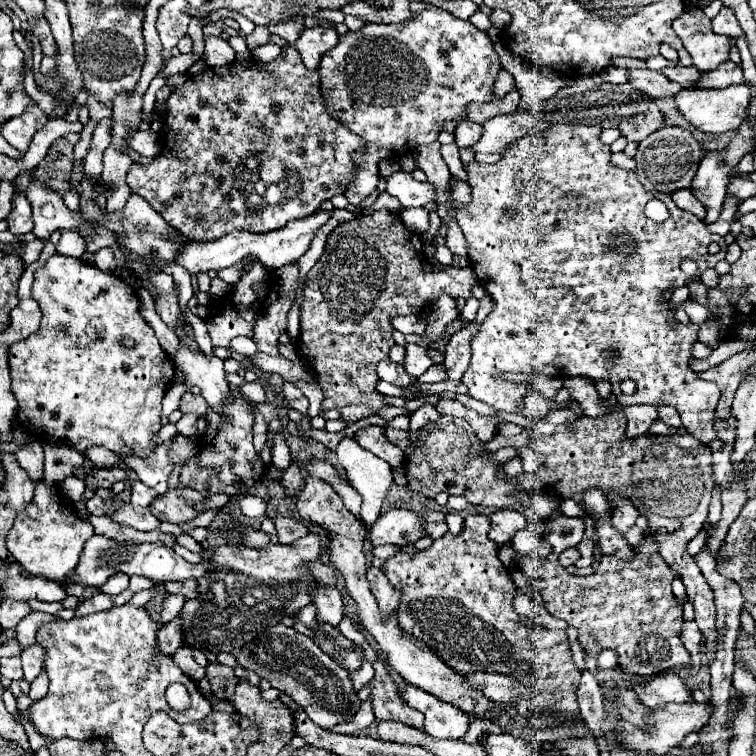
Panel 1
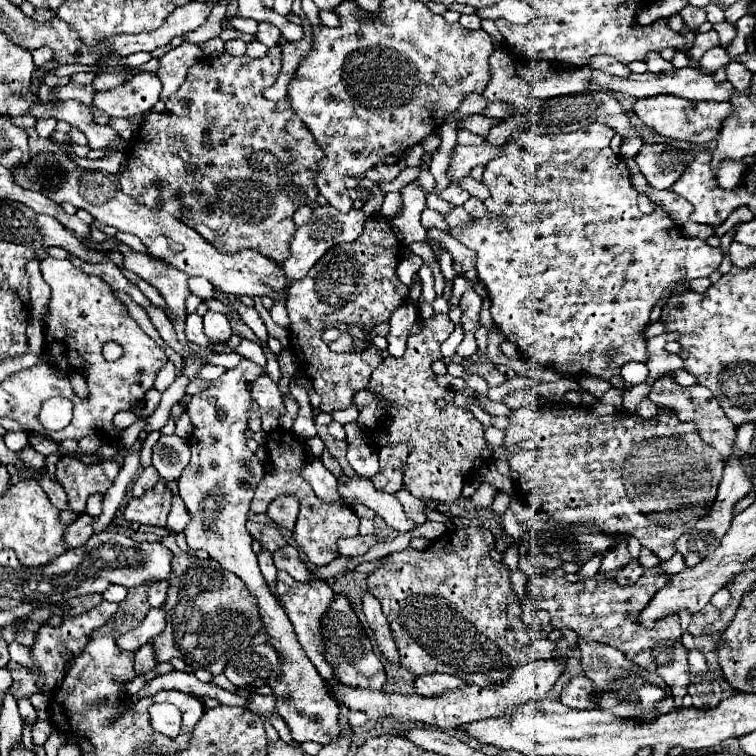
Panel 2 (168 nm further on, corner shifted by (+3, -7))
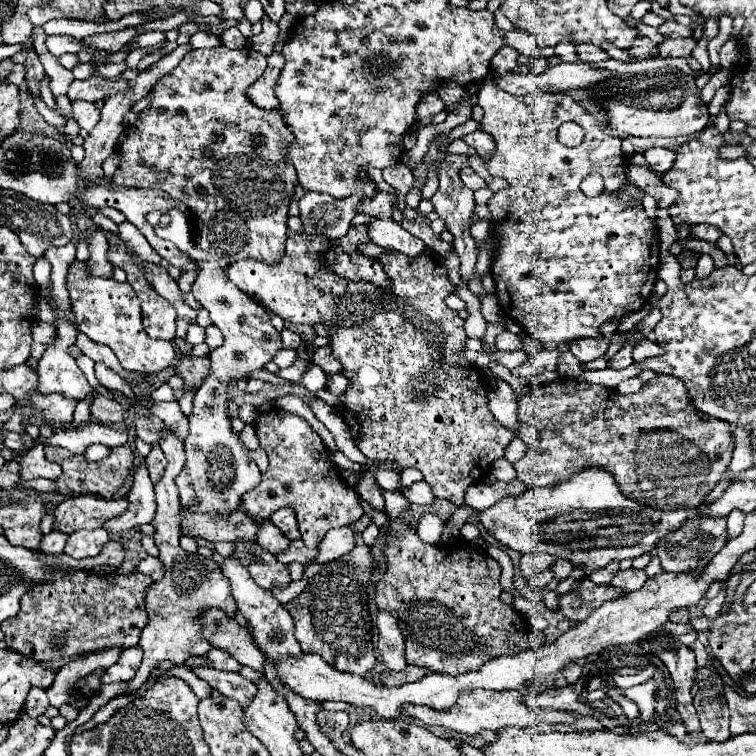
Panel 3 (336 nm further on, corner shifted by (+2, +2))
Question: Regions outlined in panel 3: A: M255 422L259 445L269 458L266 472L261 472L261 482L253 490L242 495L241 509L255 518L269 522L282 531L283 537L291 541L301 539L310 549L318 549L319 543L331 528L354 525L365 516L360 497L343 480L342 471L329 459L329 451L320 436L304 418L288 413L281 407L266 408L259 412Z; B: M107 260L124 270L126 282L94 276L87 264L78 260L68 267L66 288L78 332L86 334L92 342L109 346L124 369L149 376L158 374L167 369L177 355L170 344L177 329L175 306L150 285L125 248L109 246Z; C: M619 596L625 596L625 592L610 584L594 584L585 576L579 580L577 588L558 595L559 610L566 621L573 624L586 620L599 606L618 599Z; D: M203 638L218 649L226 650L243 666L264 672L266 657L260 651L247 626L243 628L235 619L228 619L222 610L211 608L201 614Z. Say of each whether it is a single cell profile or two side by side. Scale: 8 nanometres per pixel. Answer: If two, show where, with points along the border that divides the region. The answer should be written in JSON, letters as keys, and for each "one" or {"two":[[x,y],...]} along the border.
{"A":{"two":[[269,518],[278,508],[288,506],[294,513],[301,538]]},"B":{"two":[[127,280],[140,303],[143,329],[151,337],[169,341]]},"C":"one","D":"one"}

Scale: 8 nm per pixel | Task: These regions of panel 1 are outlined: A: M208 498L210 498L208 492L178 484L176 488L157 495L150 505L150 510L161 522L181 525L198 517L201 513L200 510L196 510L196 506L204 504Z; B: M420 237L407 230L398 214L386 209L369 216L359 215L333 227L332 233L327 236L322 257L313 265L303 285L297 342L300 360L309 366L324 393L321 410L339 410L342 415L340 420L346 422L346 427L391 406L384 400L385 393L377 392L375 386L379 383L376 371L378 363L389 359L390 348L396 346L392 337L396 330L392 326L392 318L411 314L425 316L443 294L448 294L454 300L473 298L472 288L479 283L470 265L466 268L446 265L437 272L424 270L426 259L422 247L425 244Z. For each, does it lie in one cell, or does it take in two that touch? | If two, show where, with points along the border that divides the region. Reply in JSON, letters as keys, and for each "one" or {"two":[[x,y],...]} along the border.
{"A":"one","B":"one"}

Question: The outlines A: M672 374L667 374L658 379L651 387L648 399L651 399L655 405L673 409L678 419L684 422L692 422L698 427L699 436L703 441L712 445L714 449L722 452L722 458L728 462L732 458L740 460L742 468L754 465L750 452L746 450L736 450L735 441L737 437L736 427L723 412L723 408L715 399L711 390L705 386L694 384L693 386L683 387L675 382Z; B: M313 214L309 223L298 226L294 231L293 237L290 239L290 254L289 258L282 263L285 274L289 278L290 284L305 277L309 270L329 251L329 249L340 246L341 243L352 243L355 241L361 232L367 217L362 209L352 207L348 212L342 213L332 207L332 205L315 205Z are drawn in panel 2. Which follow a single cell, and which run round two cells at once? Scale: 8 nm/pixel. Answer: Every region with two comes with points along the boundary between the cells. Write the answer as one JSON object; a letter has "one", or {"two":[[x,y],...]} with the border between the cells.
{"A":"one","B":"one"}

